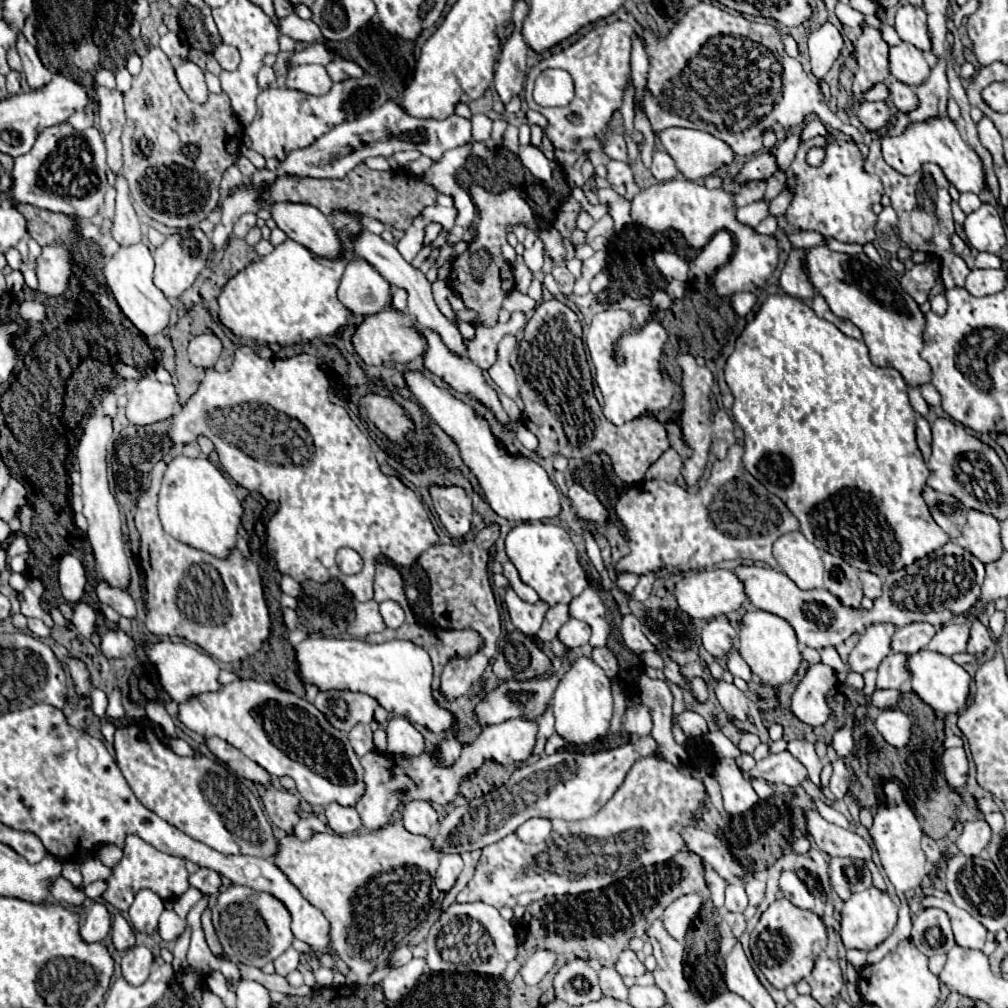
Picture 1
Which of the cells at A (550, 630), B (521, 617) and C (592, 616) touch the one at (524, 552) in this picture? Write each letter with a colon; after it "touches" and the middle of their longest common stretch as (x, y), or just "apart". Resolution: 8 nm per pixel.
A: touches (559, 603)
B: touches (545, 601)
C: touches (580, 593)

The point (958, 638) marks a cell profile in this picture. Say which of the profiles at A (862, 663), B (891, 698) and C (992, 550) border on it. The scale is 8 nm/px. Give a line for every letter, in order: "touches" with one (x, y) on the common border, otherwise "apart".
A: apart
B: apart
C: apart

